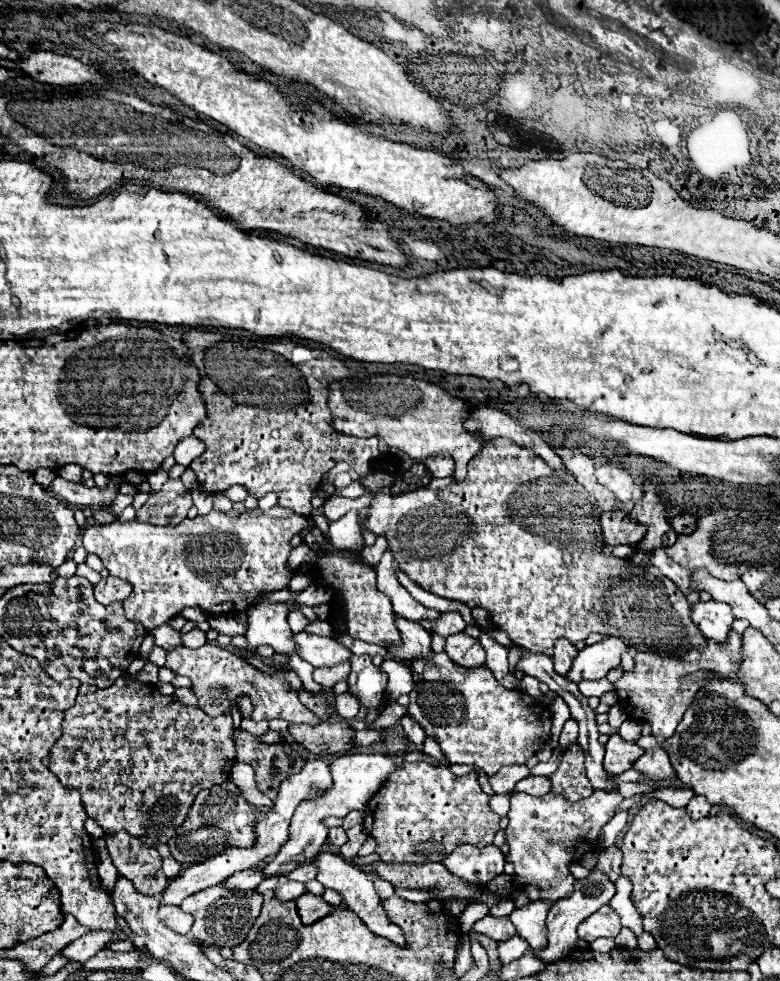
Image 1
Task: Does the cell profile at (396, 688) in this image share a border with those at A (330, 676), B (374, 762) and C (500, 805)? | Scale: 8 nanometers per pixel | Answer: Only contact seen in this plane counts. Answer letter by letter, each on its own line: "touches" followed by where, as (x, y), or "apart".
A: apart
B: apart
C: apart

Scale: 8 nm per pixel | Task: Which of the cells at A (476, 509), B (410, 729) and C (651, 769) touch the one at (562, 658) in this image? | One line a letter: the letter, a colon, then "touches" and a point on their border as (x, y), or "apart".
A: touches (560, 638)
B: apart
C: apart

